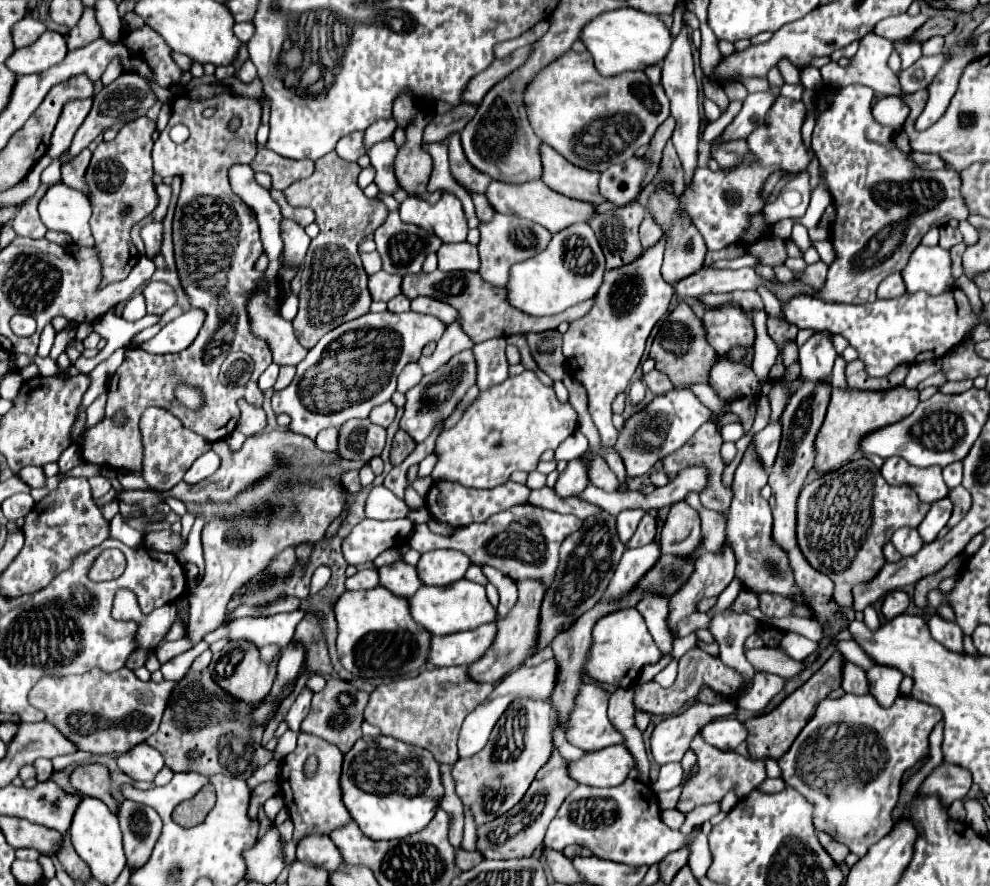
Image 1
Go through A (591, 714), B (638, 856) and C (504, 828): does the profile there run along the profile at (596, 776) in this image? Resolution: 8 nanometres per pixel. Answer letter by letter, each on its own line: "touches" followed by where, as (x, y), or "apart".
A: touches (605, 747)
B: touches (603, 786)
C: touches (570, 775)

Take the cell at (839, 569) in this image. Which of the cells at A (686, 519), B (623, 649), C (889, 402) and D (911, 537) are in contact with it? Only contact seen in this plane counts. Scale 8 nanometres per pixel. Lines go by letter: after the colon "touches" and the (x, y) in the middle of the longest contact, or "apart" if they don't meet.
A: apart
B: apart
C: touches (837, 468)
D: touches (899, 528)

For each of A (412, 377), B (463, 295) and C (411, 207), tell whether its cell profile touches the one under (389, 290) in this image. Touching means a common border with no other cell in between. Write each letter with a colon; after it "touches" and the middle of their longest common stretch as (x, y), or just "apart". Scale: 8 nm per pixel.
A: apart
B: touches (400, 284)
C: apart

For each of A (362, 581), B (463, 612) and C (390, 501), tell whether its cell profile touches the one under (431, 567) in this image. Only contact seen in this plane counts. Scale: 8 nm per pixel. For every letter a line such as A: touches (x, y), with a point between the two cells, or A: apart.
A: apart
B: touches (444, 586)
C: apart

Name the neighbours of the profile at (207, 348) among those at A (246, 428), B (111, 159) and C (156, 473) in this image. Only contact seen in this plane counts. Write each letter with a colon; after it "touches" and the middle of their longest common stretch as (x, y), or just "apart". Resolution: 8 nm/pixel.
A: touches (240, 410)
B: touches (151, 158)
C: touches (180, 422)

